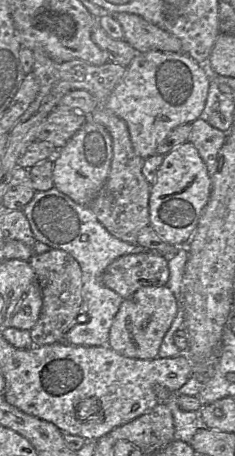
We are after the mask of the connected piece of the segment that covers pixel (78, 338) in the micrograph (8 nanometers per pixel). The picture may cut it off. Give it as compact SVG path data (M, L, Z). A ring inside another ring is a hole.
M55 187L48 191L35 192L32 200L22 209L22 212L30 224L31 231L36 241L41 242L52 249L59 249L67 252L79 263L82 271L83 287L80 314L87 315L87 322L76 323L66 333L65 342L71 345L108 346L111 325L124 299L103 284L102 276L105 269L114 260L123 255L157 251L151 251L138 244L130 244L115 238L97 220L95 214L89 206L82 206L75 203L72 199L58 191Z

